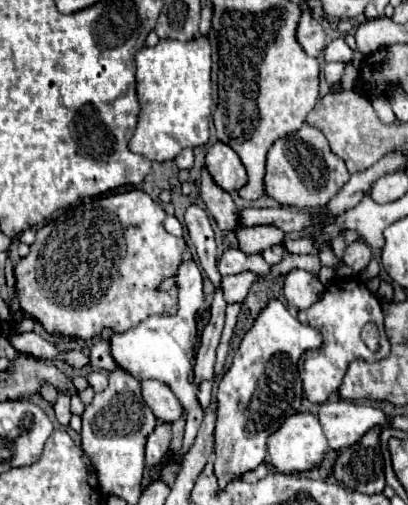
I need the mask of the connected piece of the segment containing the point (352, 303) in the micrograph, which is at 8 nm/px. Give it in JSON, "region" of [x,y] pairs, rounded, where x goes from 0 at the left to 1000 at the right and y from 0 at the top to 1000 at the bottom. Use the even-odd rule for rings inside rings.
{"region":[[[828,552],[819,560],[809,560],[794,576],[794,584],[760,608],[745,616],[730,616],[730,632],[750,644],[765,644],[770,651],[779,651],[794,667],[789,683],[779,691],[750,695],[735,715],[730,715],[730,735],[740,747],[745,786],[760,790],[765,798],[794,798],[819,774],[828,774],[848,731],[858,723],[858,715],[868,711],[892,711],[892,715],[931,715],[956,699],[956,679],[941,663],[941,644],[936,644],[936,612],[931,612],[931,596],[922,592],[917,580],[902,576],[902,568],[882,556],[882,552]],[[917,636],[931,651],[931,695],[912,699],[897,679],[882,671],[882,655],[887,648]]]}

